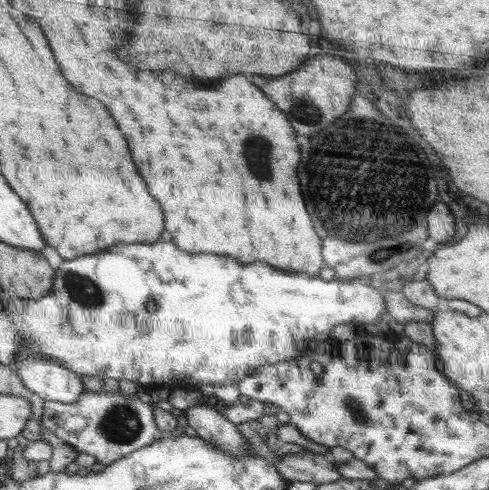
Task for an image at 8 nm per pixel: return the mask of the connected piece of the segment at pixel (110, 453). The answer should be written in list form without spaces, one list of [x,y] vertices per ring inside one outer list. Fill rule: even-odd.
[[[86,391],[73,403],[47,403],[40,425],[82,454],[91,454],[108,466],[165,435],[155,423],[153,409],[137,395],[118,391]]]

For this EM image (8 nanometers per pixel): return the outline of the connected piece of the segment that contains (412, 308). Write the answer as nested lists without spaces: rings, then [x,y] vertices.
[[[382,290],[383,301],[386,304],[386,315],[400,323],[408,321],[430,321],[434,310],[430,311],[412,304],[401,291]]]

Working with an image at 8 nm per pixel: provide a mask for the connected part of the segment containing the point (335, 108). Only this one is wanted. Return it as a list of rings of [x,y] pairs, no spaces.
[[[316,56],[316,58],[308,60],[306,66],[298,68],[286,76],[278,76],[278,78],[256,76],[256,74],[252,74],[252,76],[248,74],[246,78],[250,78],[286,114],[292,128],[304,136],[310,136],[324,126],[332,126],[332,122],[336,118],[340,118],[344,112],[348,112],[350,100],[354,94],[354,86],[356,86],[354,70],[336,56]]]

